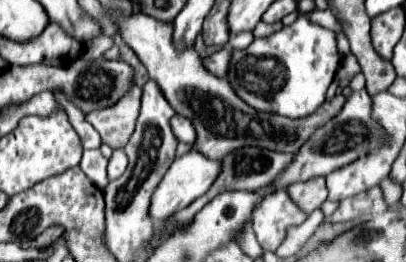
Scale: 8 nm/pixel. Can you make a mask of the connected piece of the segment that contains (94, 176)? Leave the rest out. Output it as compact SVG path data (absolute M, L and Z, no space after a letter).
M94 148L94 150L84 150L80 168L84 170L84 174L86 174L100 190L108 184L106 166L108 166L108 158L104 158L98 148Z

